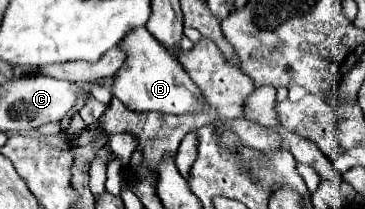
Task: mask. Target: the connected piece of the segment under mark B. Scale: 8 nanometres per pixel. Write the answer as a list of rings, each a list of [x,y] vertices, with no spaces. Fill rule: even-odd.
[[[133,29],[133,33],[129,33],[129,37],[119,47],[127,51],[127,61],[113,77],[111,91],[127,109],[137,113],[161,111],[171,115],[197,115],[207,105],[199,93],[199,87],[191,81],[181,63],[159,41],[153,41],[147,29]]]

